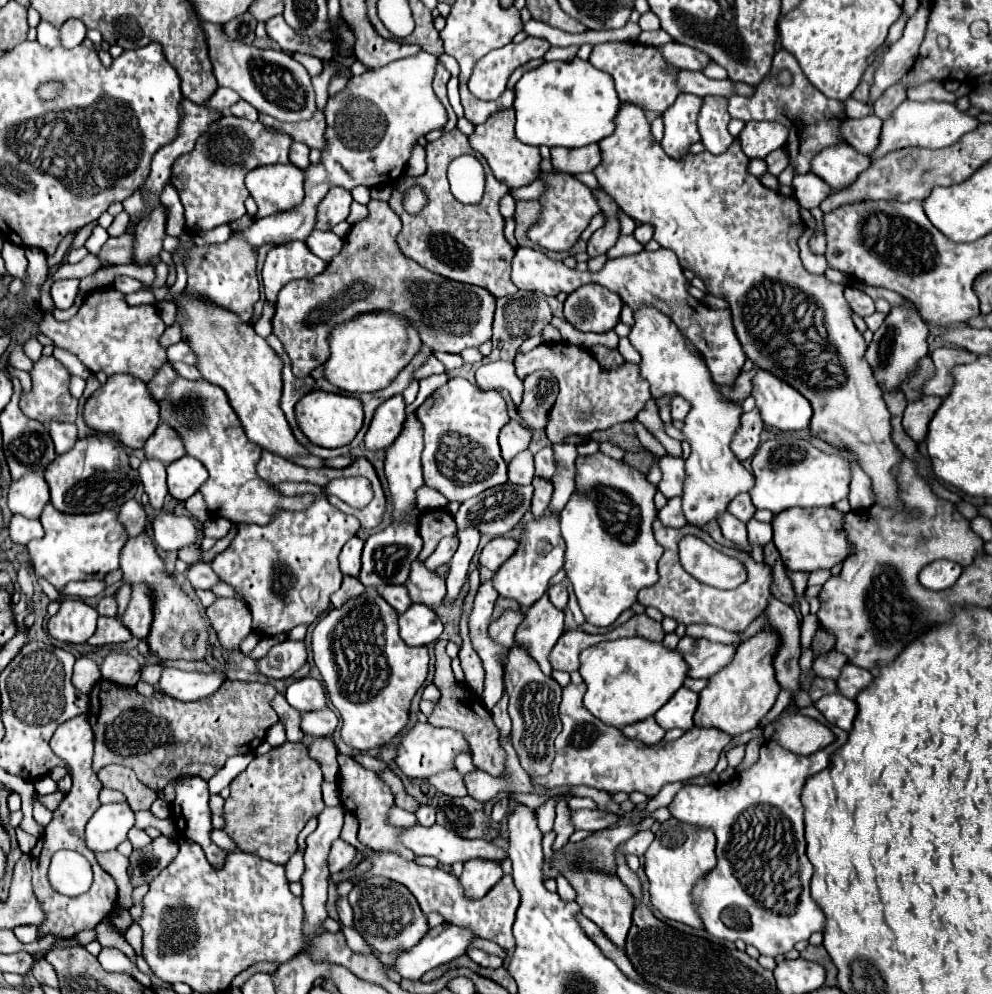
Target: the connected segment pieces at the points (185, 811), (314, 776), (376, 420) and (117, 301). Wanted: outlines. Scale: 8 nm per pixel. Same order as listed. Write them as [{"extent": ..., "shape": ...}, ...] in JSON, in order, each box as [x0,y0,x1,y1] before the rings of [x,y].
[{"extent":[173,777,227,869],"shape":[[[187,777],[185,781],[177,783],[177,797],[173,801],[173,819],[177,831],[195,843],[201,845],[205,851],[207,861],[221,869],[225,865],[227,851],[219,849],[211,841],[211,809],[209,809],[209,787],[207,781],[201,777]]]},{"extent":[225,741,323,865],"shape":[[[285,741],[265,755],[255,755],[249,767],[231,783],[231,797],[225,801],[225,831],[245,853],[285,865],[297,851],[297,835],[311,817],[323,811],[321,767],[307,753],[303,743]]]},{"extent":[365,395,405,451],"shape":[[[393,395],[389,401],[383,401],[371,419],[371,425],[365,433],[365,445],[371,451],[387,449],[401,433],[405,421],[405,401],[403,395]]]},{"extent":[39,287,167,381],"shape":[[[115,287],[91,291],[77,315],[69,321],[57,321],[53,313],[43,313],[39,319],[39,331],[47,335],[55,347],[63,347],[77,355],[93,373],[103,369],[107,375],[129,373],[141,381],[149,381],[149,377],[167,363],[165,349],[159,345],[165,323],[157,315],[157,309],[153,305],[127,305],[125,295]]]}]

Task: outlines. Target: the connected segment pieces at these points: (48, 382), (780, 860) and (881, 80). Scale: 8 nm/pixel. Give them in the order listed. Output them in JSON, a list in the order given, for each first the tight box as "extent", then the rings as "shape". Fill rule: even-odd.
[{"extent":[19,357,77,423],"shape":[[[41,357],[33,363],[31,369],[31,391],[21,393],[19,407],[29,419],[39,423],[49,421],[63,421],[63,423],[75,423],[77,419],[77,399],[69,393],[69,371],[55,359],[55,357]]]},{"extent":[667,706,847,957],"shape":[[[790,706],[781,715],[795,711],[827,725],[835,735],[835,741],[811,755],[795,755],[791,751],[785,751],[781,745],[769,741],[761,747],[759,761],[753,767],[739,773],[739,779],[717,785],[687,785],[675,795],[675,799],[667,807],[675,819],[699,827],[711,827],[717,837],[717,865],[693,887],[693,901],[703,921],[703,929],[713,937],[721,937],[727,941],[743,939],[747,945],[757,947],[761,955],[769,957],[785,955],[795,947],[795,943],[807,941],[815,931],[825,929],[825,913],[809,895],[813,865],[805,855],[803,805],[799,797],[807,777],[823,771],[829,765],[831,753],[837,751],[847,741],[847,733],[825,721],[825,717],[815,709],[815,706],[800,709]]]},{"extent":[869,7,929,103],"shape":[[[921,7],[917,13],[907,21],[903,37],[889,47],[889,51],[881,57],[881,65],[875,73],[875,83],[871,87],[869,103],[875,103],[875,99],[893,83],[897,83],[915,63],[919,45],[925,35],[925,23],[927,23],[929,9]]]}]

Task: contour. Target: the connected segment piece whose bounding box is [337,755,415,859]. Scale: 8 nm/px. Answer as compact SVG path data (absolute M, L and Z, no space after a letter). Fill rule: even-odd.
M339 755L339 777L337 777L337 783L339 783L341 805L347 811L355 813L355 817L359 821L359 841L363 845L367 845L367 847L371 847L375 851L391 851L391 853L397 853L397 855L401 855L405 859L415 859L411 849L403 847L401 841L399 841L399 835L405 829L403 827L393 827L387 821L387 815L389 815L389 811L395 805L395 797L393 797L389 785L377 773L365 769L363 765L359 765L349 755Z

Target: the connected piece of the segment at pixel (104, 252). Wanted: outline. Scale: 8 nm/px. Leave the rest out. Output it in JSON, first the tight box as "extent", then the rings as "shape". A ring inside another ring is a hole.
{"extent":[97,231,135,265],"shape":[[[129,231],[123,233],[121,237],[109,237],[97,257],[99,257],[101,263],[103,261],[109,261],[113,265],[129,265],[129,263],[135,263],[133,245],[135,245],[135,235],[129,233]]]}

